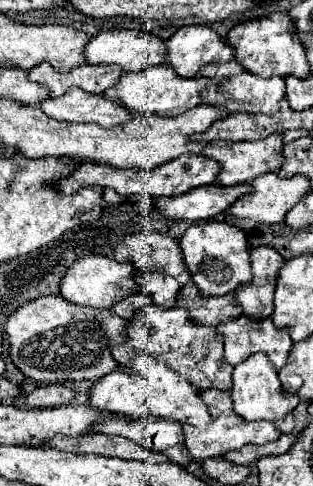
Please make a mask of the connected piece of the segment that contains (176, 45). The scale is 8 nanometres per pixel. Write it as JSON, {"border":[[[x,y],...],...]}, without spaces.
{"border":[[[202,24],[180,28],[166,46],[166,60],[182,78],[196,78],[202,66],[234,58],[234,52],[228,50],[230,44]]]}

